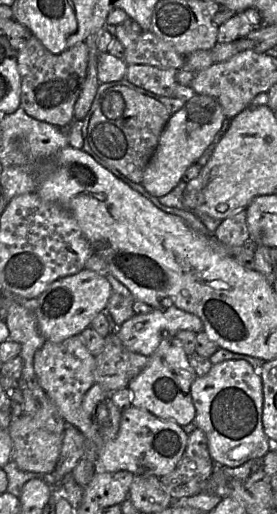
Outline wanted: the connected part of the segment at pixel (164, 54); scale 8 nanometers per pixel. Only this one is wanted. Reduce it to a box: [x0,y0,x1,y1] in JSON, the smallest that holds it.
[114,25,184,70]

